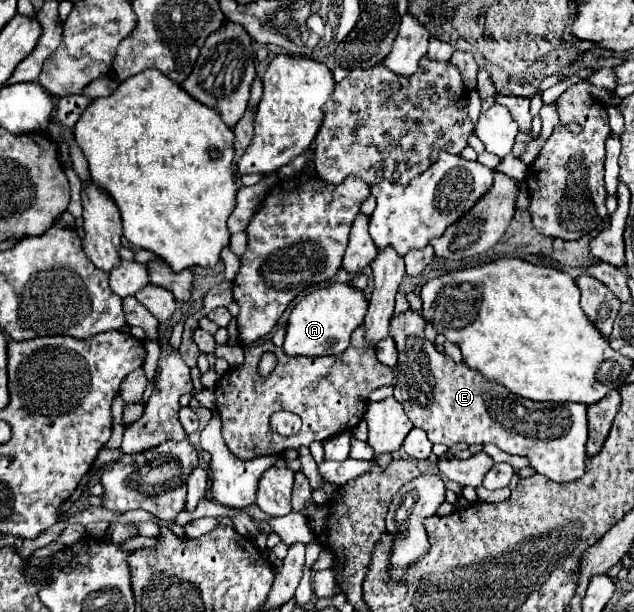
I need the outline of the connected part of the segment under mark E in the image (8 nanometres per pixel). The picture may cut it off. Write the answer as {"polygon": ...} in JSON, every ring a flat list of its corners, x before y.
{"polygon":[[406,311,404,315,392,317,390,321,390,335,394,337,400,353,394,397,402,403,414,427,424,429,432,443,442,443,446,447,452,447,462,441,468,445,494,443,504,453,526,457,536,473,556,483,568,483,584,475,584,449,588,441,588,419,584,417,584,409,588,407,584,407,584,403,536,403,518,397,510,393,504,385,496,381,486,381,480,371,470,369,464,363,454,363,452,357,448,357,446,353,438,353,436,347,424,337,424,325,426,321,414,311]]}

